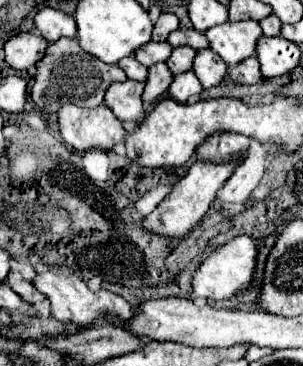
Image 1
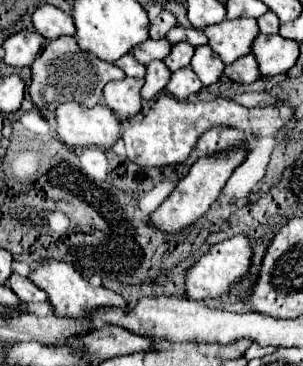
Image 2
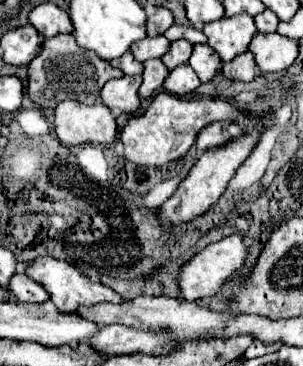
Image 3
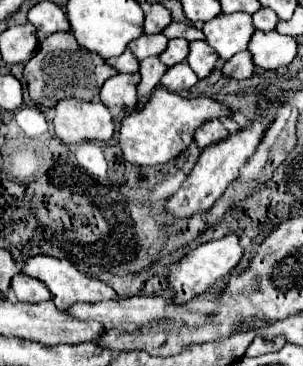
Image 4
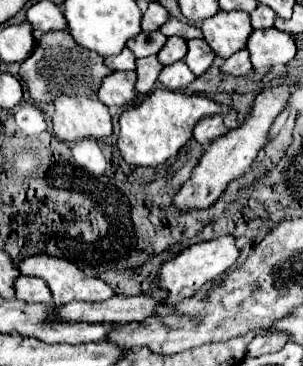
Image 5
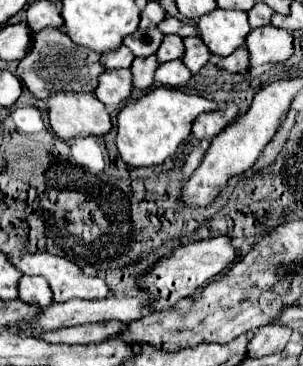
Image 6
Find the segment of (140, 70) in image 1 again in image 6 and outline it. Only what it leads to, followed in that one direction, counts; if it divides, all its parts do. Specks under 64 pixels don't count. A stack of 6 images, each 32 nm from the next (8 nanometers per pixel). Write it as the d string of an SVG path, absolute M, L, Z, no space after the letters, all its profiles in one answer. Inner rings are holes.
M122 46L118 52L112 52L108 56L102 56L100 62L106 68L130 68L132 66L132 60L134 60L134 54L126 46Z

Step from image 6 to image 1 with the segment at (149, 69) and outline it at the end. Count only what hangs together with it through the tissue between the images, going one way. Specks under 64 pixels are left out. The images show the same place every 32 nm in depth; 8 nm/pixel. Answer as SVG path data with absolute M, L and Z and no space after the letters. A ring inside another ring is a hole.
M156 64L156 68L148 70L148 82L144 88L144 102L146 104L154 104L158 102L158 98L166 96L170 84L172 84L172 72L168 72L166 64Z

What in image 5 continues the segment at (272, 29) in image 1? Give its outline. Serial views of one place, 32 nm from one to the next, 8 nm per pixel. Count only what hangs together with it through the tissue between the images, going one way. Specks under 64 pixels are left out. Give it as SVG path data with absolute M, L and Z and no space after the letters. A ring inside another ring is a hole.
M260 4L260 8L256 8L256 12L250 14L250 18L252 18L254 28L274 28L276 14L272 12L272 8Z

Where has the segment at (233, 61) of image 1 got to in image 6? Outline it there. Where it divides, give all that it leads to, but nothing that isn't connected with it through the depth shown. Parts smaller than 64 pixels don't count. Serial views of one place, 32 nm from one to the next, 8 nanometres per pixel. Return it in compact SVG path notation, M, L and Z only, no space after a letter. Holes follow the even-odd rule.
M218 8L216 12L200 18L198 30L210 52L224 58L244 46L244 40L250 34L248 14L236 10L224 12Z

